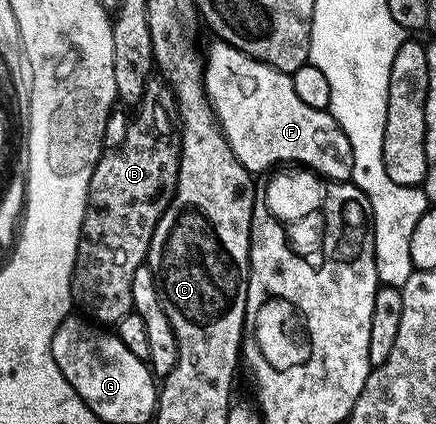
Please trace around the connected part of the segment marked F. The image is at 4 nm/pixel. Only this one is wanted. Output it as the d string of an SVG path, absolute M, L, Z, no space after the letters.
M223 41L213 42L208 46L207 52L205 51L204 84L216 120L237 162L241 162L241 166L245 166L245 170L252 174L263 171L266 173L276 166L295 165L302 166L304 169L312 168L313 171L327 176L323 178L331 182L350 181L353 170L352 146L349 145L344 132L340 130L338 122L332 118L330 111L311 107L302 102L297 95L296 87L293 86L290 73L261 63Z

